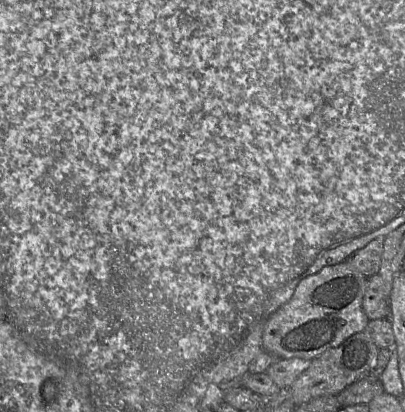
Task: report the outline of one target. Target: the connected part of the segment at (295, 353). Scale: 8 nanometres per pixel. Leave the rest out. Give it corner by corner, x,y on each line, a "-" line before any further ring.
347,262
327,266
302,280
293,296
264,323
263,348
280,359
312,360
327,349
339,346
350,336
363,332
369,323
362,303
368,278

